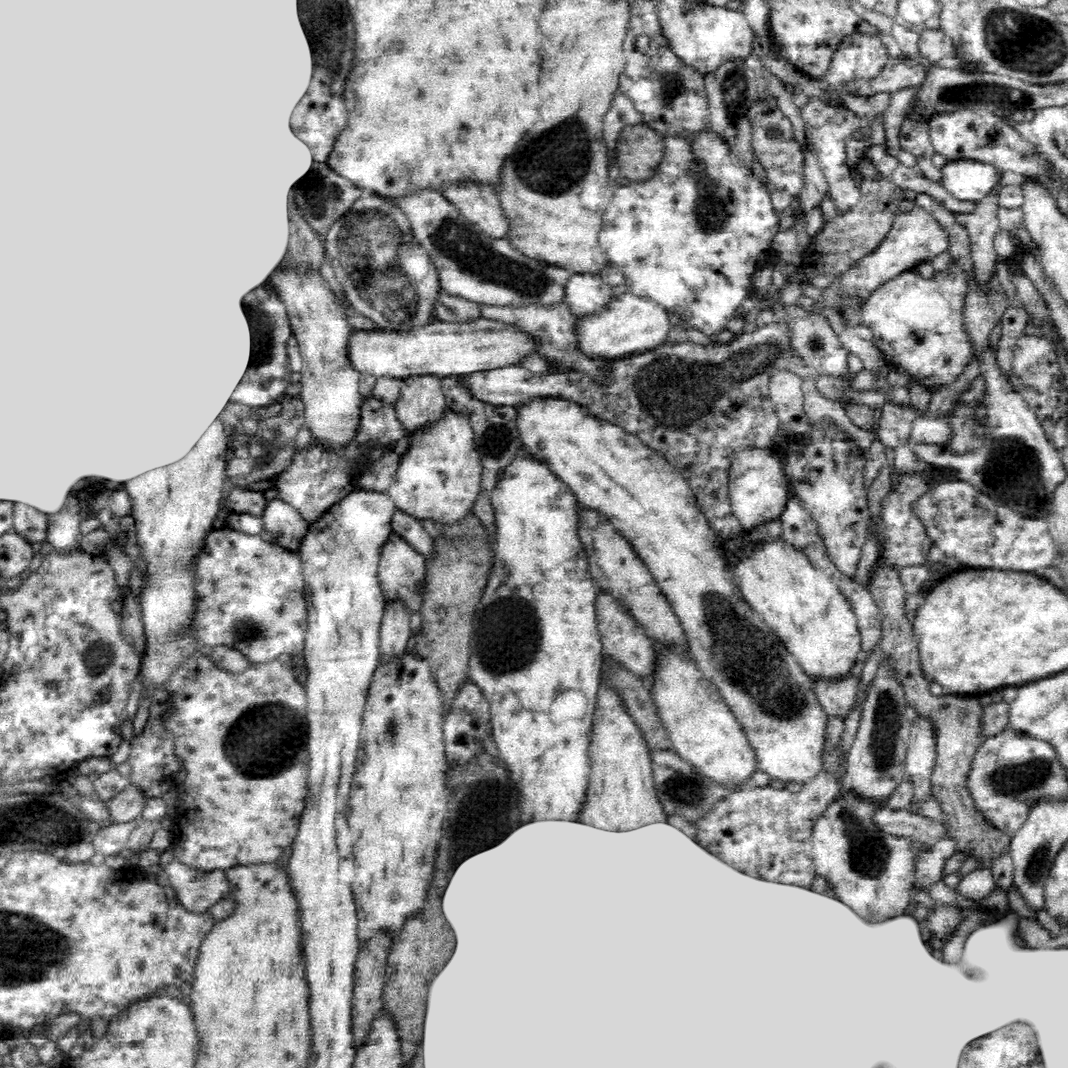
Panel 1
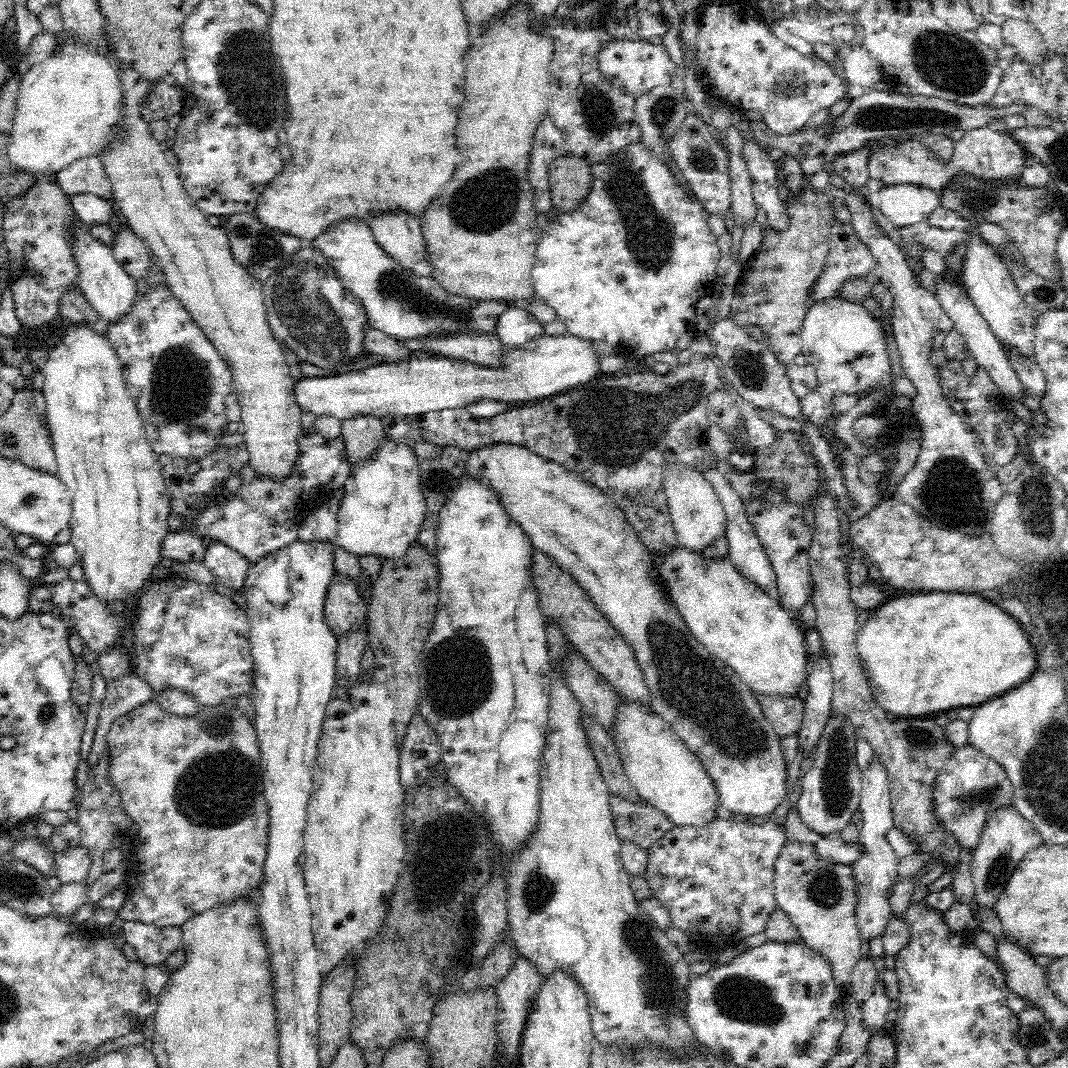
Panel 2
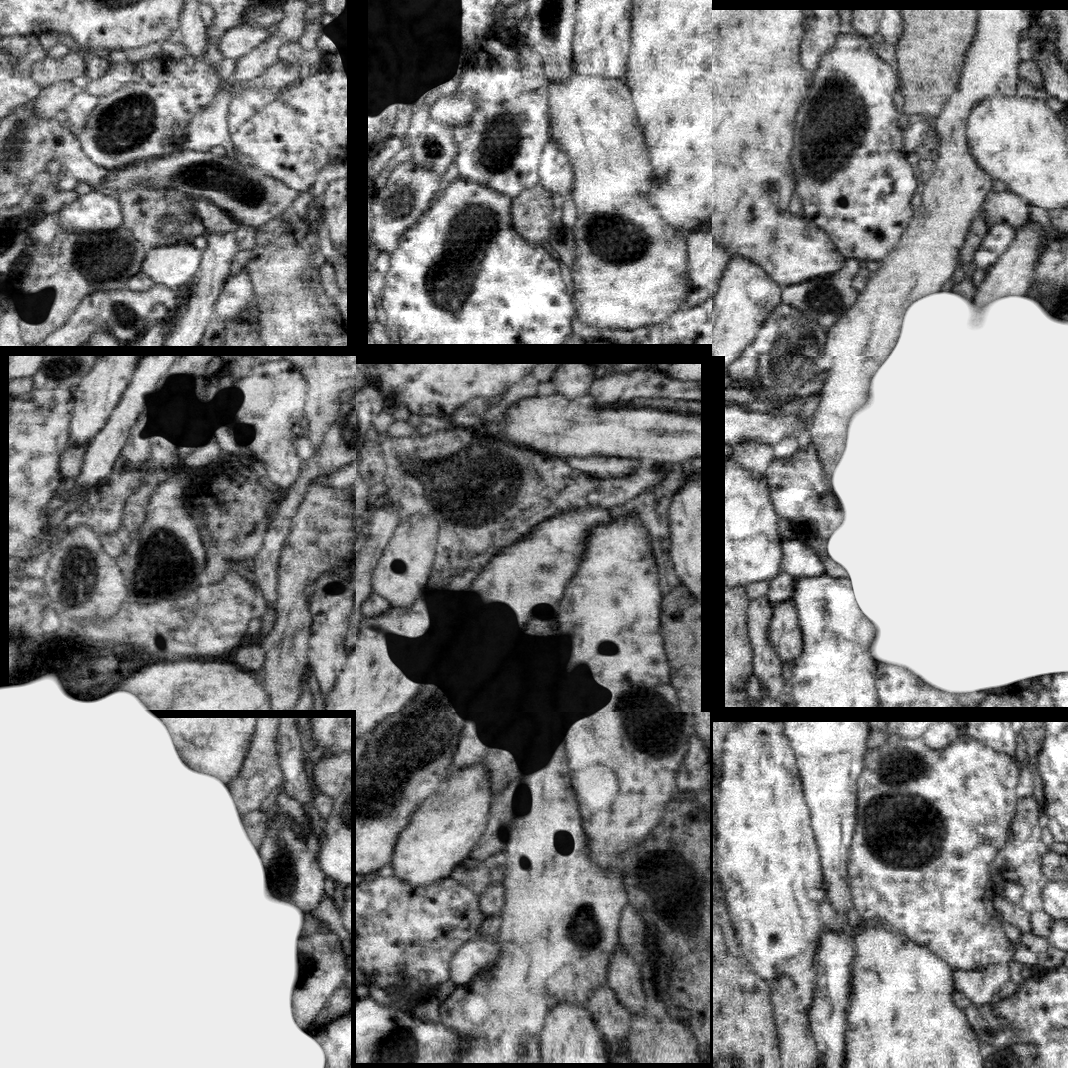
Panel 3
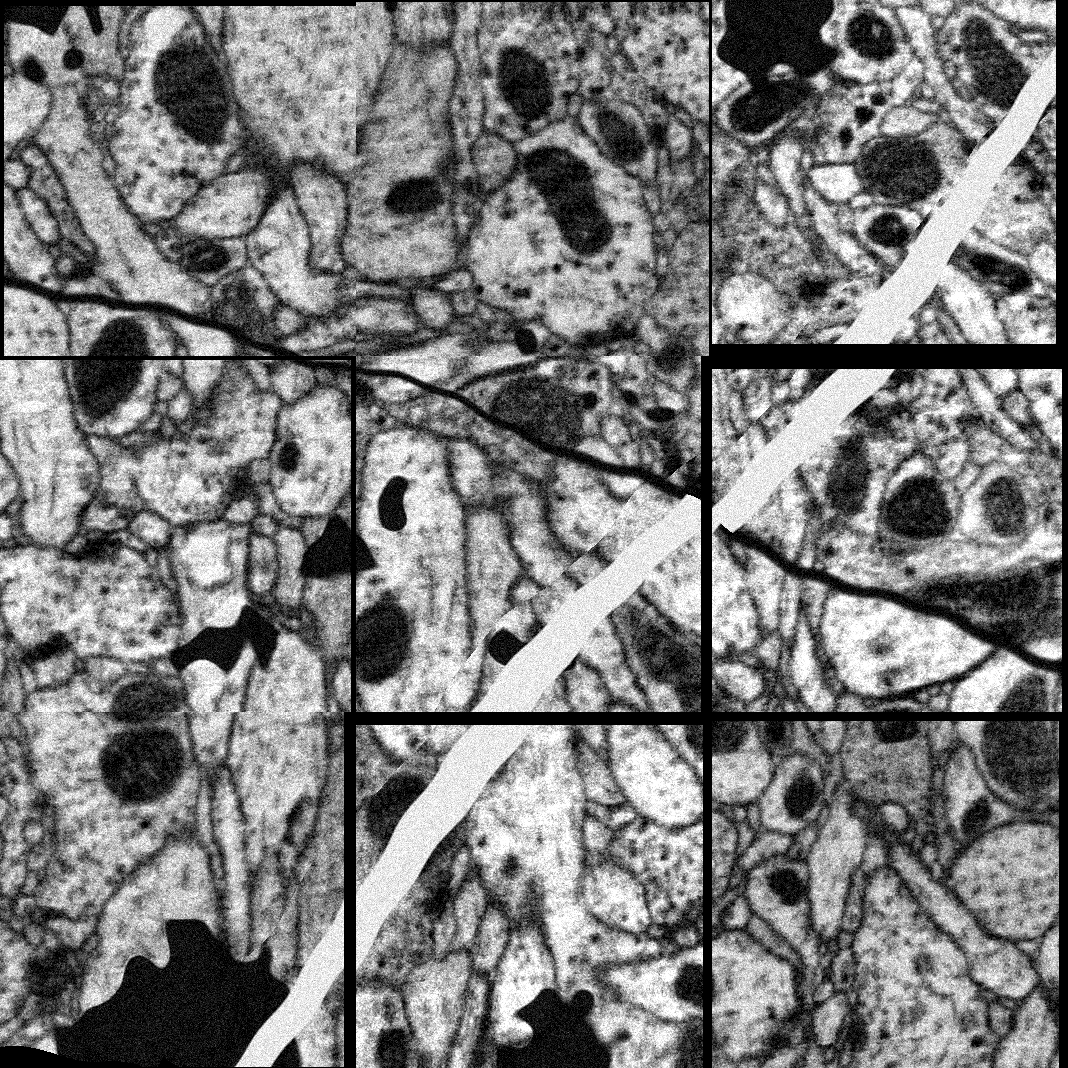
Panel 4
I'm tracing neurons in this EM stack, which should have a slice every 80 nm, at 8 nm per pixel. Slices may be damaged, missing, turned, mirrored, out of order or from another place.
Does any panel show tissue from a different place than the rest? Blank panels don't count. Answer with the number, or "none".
none

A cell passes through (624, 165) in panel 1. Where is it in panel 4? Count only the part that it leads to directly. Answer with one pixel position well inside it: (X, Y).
(494, 157)

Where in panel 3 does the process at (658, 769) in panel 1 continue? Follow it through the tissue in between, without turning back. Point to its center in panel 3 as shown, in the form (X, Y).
(474, 875)

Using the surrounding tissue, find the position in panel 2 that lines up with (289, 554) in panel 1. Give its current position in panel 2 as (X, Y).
(236, 603)

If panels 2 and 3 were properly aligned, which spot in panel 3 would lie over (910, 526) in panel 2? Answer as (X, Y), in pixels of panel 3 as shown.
(206, 593)

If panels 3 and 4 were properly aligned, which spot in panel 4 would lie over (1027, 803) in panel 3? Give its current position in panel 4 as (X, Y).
(16, 746)

